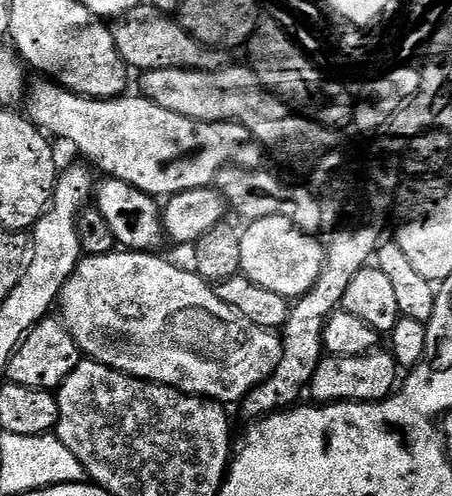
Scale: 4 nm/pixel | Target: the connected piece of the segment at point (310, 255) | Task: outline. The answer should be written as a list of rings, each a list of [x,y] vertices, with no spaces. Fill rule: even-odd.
[[[279,217],[256,219],[249,222],[245,228],[241,230],[242,238],[240,239],[241,276],[268,291],[276,291],[276,295],[281,297],[287,299],[303,297],[312,287],[312,283],[316,283],[316,279],[322,270],[322,264],[326,258],[323,242],[321,240],[318,242],[317,236],[300,231],[288,219],[280,219]]]

